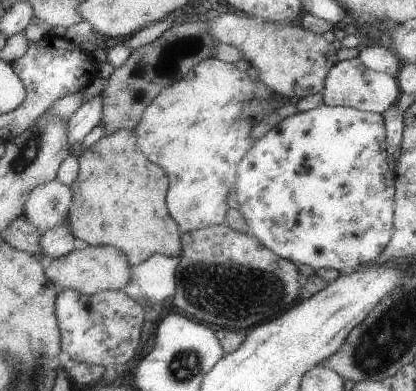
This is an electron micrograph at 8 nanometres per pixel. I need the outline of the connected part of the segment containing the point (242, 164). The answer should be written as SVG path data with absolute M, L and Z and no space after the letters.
M324 102L307 111L296 111L296 114L287 116L278 122L274 128L270 128L262 138L255 140L252 148L239 160L238 174L236 175L236 186L233 188L232 198L236 200L236 206L246 226L248 234L256 236L263 244L272 250L276 256L283 257L284 260L290 260L294 264L310 266L314 271L319 268L332 268L338 273L343 274L347 271L353 271L357 267L373 264L373 260L378 258L380 252L391 240L394 234L394 212L395 206L392 206L392 196L394 194L394 174L388 166L388 156L386 156L387 134L384 134L384 119L381 114L369 113L356 110L355 108L343 106L328 106Z

